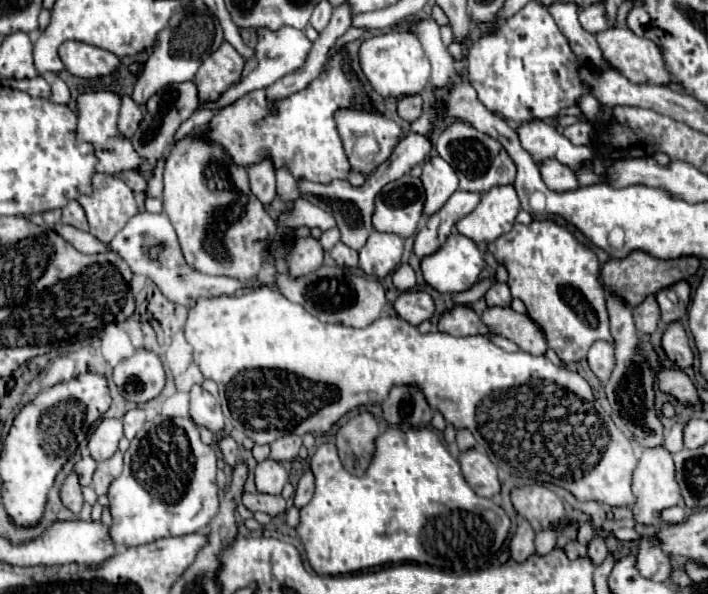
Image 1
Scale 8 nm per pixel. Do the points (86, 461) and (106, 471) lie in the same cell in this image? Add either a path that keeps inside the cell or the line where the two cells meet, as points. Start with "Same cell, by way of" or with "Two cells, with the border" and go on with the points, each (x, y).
Two cells, with the border (91, 487), (92, 477), (95, 473), (95, 470), (97, 469), (98, 463)

